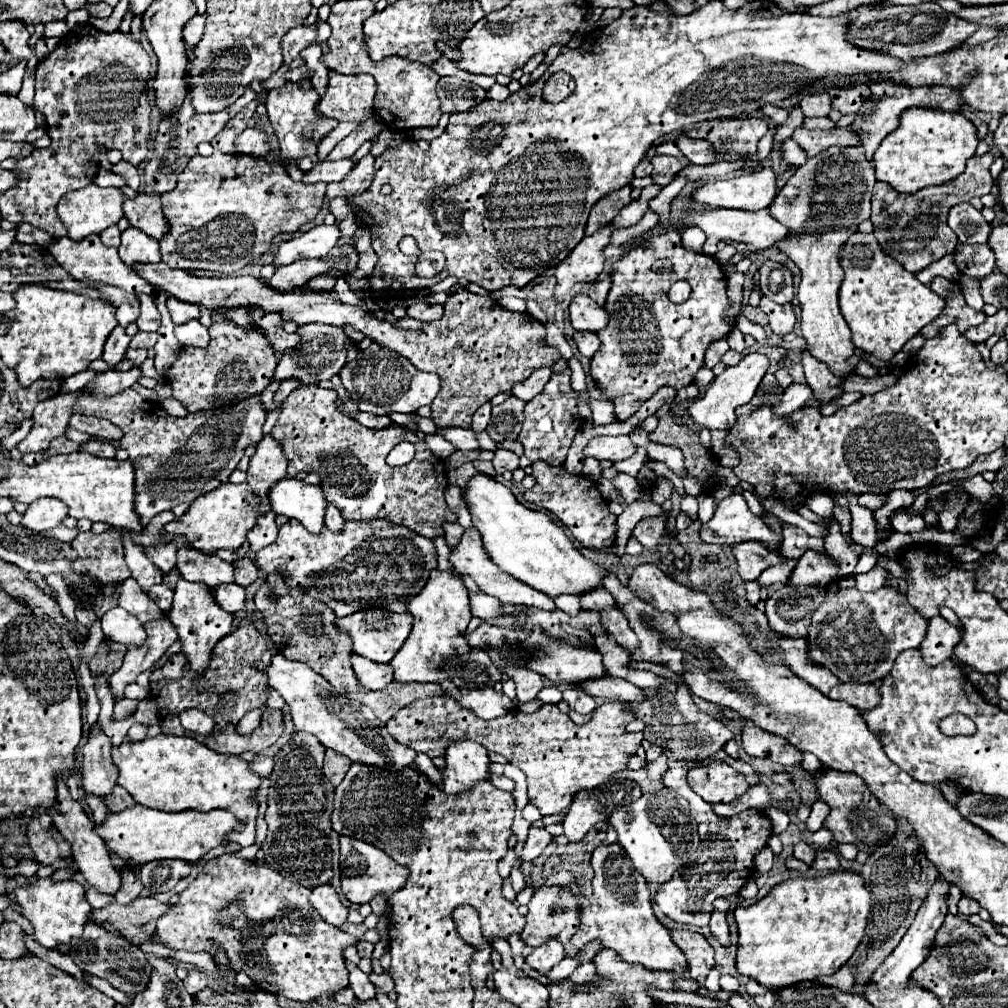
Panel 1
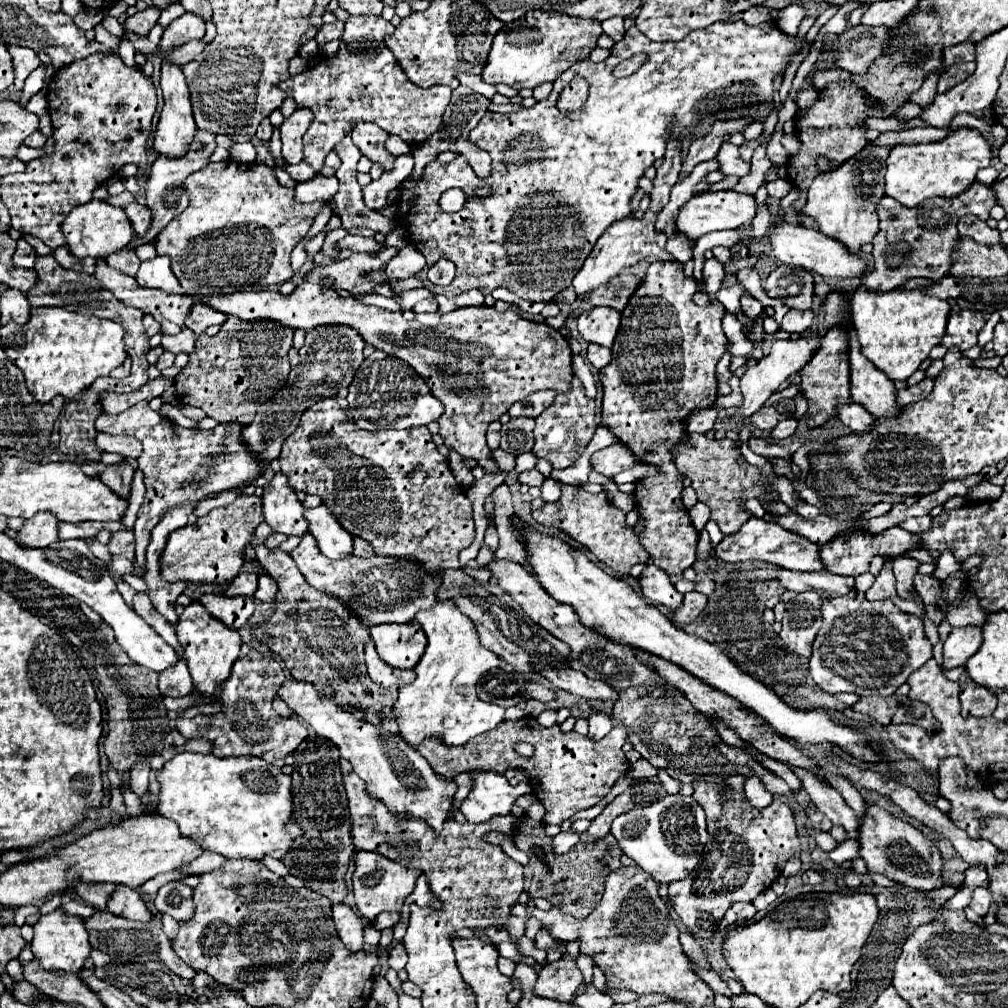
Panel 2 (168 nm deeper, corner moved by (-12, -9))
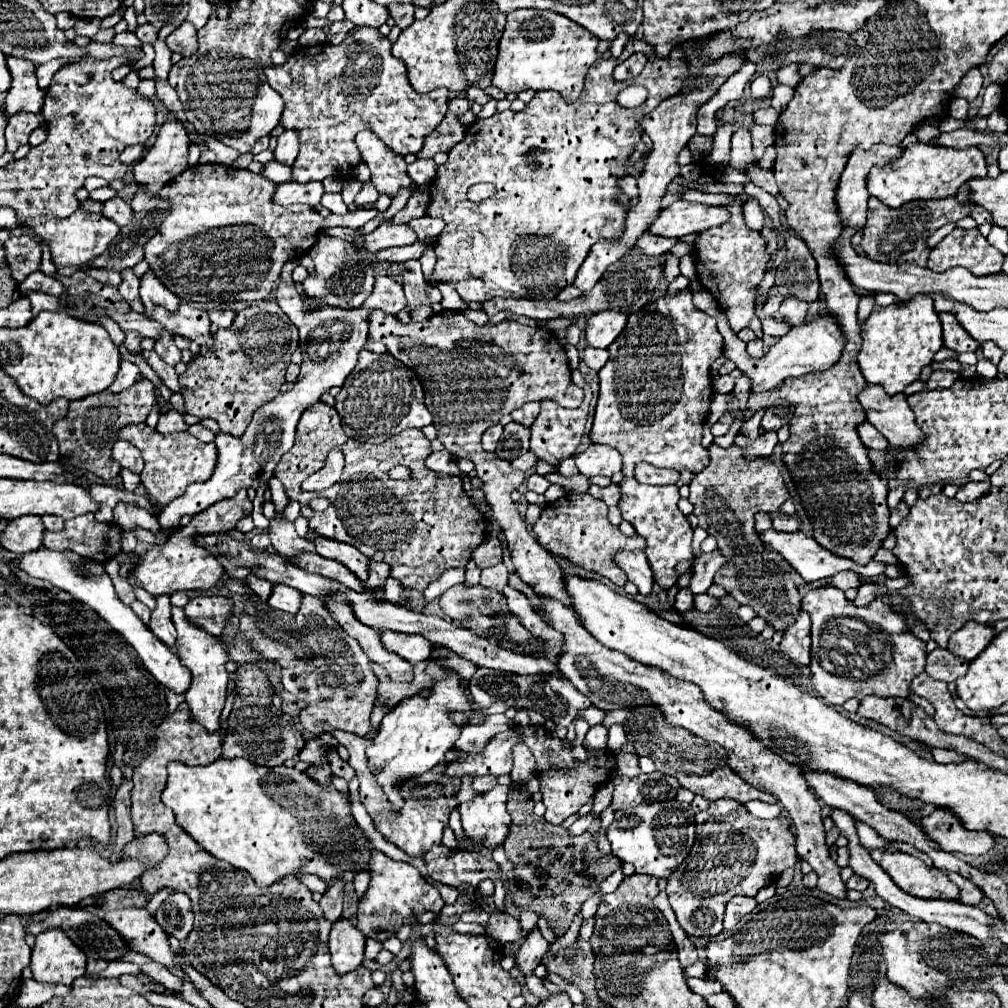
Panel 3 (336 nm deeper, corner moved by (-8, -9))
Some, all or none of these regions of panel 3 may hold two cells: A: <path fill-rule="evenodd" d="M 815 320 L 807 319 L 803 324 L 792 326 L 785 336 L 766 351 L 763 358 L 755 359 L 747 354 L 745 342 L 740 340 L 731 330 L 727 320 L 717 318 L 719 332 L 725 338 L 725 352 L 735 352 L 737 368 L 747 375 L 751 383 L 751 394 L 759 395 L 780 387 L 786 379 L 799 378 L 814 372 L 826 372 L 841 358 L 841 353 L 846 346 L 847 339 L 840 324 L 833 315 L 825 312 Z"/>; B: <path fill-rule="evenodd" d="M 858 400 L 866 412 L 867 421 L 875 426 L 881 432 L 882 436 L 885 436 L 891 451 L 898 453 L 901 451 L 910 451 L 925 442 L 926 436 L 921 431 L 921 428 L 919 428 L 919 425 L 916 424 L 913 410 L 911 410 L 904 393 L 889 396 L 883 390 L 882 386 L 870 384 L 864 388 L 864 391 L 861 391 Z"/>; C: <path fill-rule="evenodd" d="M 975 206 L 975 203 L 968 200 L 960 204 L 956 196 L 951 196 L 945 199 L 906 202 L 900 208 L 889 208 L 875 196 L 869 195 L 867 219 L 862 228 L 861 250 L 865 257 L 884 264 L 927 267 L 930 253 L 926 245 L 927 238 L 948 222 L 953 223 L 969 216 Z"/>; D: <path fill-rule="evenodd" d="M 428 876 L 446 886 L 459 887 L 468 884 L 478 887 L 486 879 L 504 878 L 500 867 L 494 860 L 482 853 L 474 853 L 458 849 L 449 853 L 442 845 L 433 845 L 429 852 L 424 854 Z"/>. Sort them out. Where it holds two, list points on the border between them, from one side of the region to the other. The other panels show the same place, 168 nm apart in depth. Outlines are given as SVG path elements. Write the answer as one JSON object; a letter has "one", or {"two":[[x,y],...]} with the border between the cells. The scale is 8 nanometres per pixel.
{"A":"one","B":"one","C":"one","D":"one"}

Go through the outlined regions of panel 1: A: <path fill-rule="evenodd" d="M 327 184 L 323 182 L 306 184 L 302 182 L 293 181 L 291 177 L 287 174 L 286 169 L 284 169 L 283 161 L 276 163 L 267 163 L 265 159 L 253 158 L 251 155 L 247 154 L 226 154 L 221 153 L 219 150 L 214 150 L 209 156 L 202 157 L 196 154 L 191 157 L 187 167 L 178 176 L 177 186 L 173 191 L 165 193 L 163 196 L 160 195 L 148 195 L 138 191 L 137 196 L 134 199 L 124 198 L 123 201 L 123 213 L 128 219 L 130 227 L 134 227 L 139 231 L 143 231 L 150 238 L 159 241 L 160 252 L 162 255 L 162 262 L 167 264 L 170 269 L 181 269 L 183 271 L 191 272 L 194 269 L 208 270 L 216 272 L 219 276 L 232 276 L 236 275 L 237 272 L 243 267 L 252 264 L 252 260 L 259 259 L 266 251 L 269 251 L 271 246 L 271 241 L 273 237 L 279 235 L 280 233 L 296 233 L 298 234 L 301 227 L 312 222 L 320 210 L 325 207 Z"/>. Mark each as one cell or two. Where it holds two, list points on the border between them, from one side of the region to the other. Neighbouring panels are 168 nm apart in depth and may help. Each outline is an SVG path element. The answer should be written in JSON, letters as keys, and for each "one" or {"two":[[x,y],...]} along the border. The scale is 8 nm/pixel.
{"A":{"two":[[161,196],[160,208],[165,220],[166,229],[159,241]]}}

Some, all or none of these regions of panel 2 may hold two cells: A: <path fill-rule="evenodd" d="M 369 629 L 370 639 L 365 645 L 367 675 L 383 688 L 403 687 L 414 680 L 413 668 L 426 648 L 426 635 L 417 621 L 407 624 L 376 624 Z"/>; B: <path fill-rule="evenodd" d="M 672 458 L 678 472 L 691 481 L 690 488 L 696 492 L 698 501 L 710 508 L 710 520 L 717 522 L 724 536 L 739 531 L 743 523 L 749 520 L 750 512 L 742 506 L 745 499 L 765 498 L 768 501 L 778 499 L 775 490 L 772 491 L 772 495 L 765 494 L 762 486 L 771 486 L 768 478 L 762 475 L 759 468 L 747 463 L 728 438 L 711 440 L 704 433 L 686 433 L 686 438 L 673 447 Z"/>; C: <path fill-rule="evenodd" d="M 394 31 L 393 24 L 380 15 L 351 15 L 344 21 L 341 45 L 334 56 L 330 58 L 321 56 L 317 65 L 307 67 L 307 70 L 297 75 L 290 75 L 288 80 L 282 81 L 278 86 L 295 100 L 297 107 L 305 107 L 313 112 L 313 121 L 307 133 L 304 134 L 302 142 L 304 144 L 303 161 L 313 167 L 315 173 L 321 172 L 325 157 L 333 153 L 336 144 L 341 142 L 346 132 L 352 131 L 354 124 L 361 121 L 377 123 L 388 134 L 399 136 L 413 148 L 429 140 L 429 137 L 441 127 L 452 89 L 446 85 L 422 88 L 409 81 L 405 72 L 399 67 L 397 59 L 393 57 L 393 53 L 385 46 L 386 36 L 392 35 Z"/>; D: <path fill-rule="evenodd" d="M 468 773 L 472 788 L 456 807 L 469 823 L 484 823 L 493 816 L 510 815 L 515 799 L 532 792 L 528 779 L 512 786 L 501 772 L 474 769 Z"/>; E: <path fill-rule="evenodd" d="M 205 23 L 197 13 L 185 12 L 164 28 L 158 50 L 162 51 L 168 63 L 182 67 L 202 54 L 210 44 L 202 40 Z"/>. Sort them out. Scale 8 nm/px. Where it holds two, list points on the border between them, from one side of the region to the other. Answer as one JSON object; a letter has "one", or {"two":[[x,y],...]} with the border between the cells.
{"A":{"two":[[370,639],[376,653],[386,663],[393,667],[411,669]]},"B":"one","C":"one","D":"one","E":{"two":[[201,39],[191,39],[171,48],[164,55]]}}

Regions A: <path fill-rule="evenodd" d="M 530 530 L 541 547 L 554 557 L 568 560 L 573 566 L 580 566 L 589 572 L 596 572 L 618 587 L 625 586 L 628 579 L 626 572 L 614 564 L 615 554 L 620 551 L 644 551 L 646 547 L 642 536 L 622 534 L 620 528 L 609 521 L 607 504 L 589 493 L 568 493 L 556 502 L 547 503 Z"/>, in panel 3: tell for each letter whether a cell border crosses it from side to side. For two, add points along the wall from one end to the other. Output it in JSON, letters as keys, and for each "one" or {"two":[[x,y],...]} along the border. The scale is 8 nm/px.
{"A":"one"}

